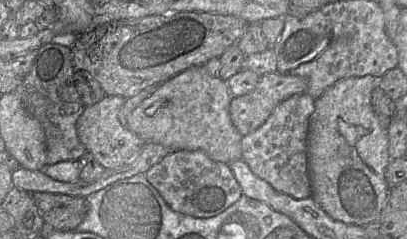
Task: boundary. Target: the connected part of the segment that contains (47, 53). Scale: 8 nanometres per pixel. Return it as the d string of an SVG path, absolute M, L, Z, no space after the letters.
M50 42L38 48L30 72L17 89L24 107L39 121L44 130L47 165L81 160L88 152L76 129L77 120L86 107L76 89L75 72L72 49Z

